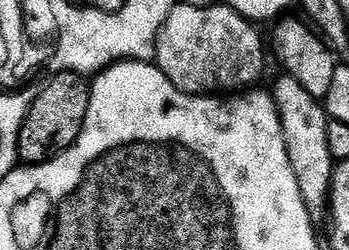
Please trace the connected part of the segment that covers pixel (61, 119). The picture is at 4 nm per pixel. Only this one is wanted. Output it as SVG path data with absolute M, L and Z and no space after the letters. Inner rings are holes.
M60 72L51 77L41 87L38 98L30 106L28 117L20 128L19 159L28 166L43 164L66 151L78 138L78 134L82 134L91 97L89 81L81 73Z

